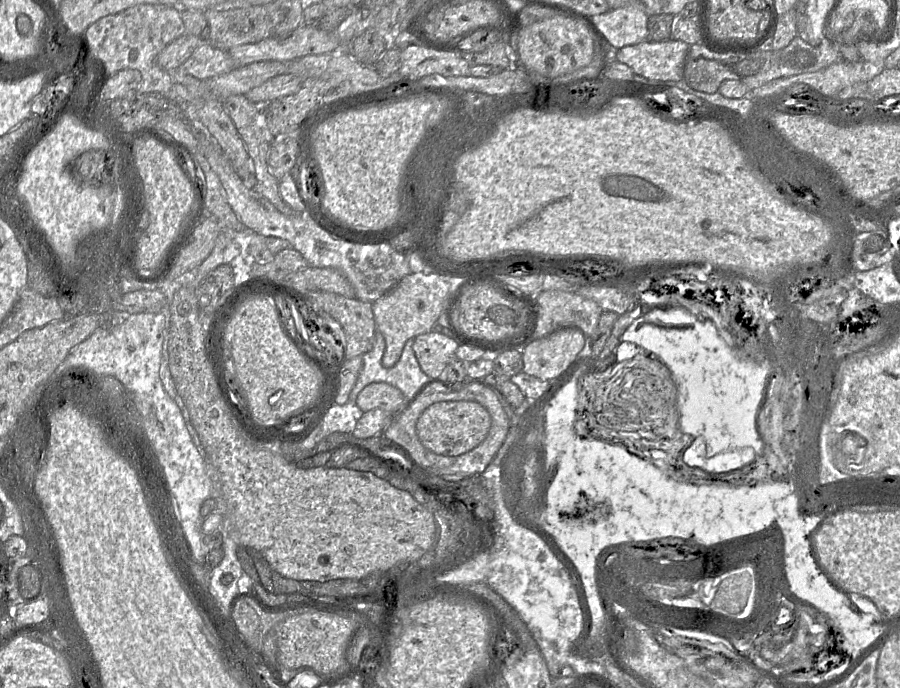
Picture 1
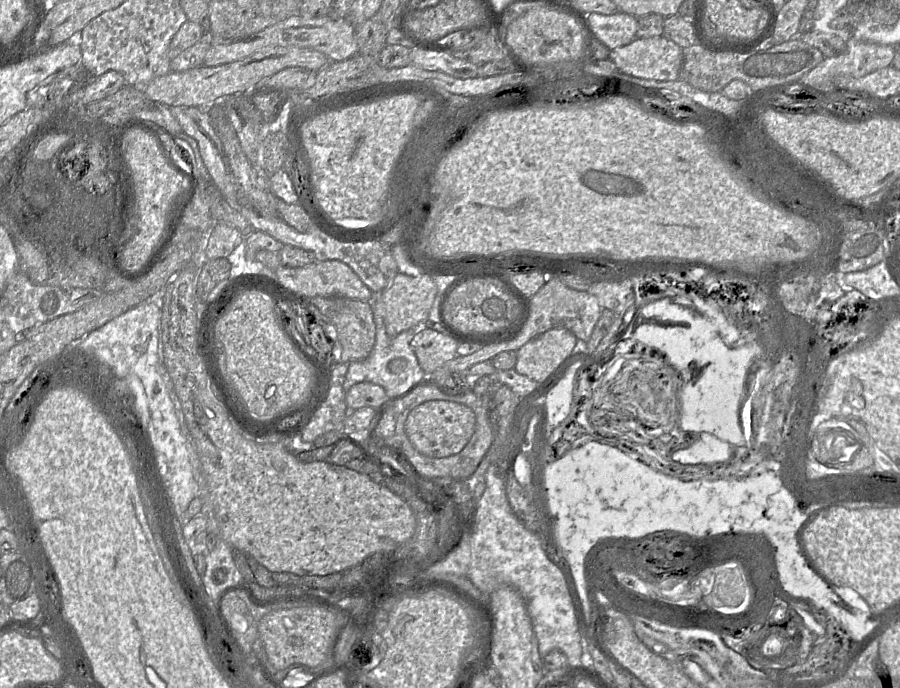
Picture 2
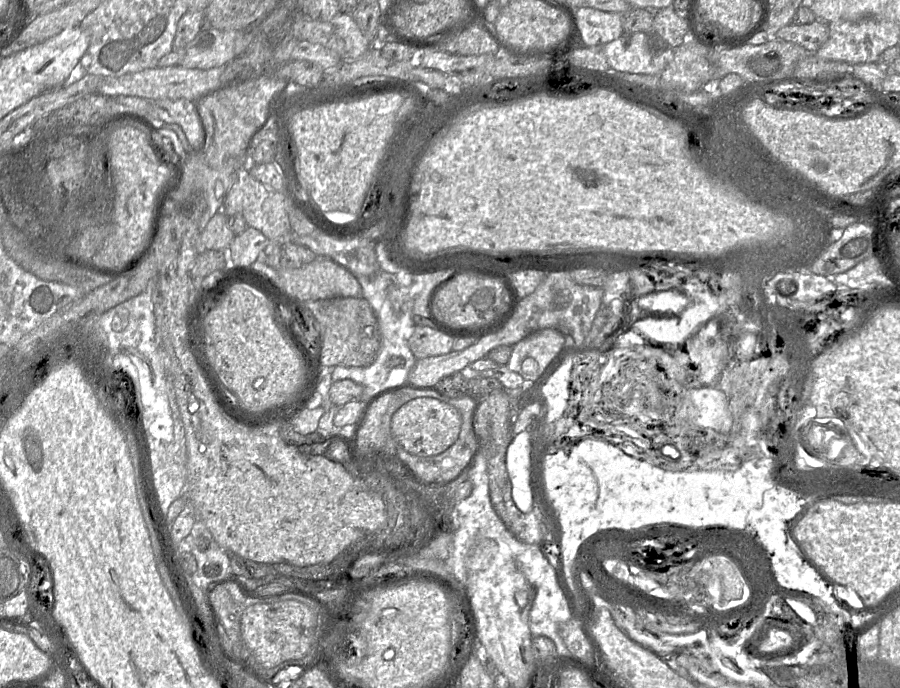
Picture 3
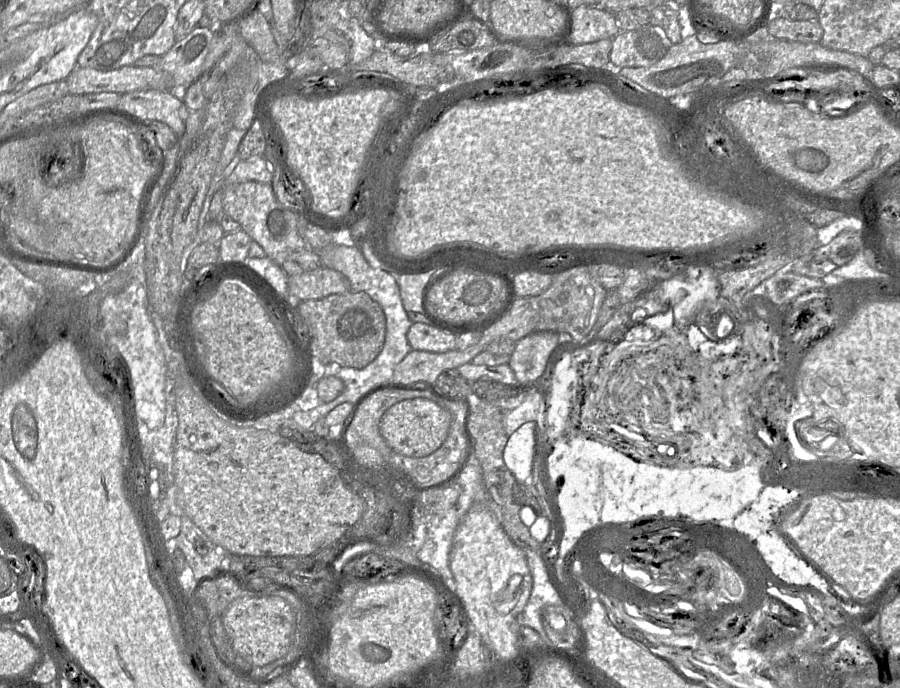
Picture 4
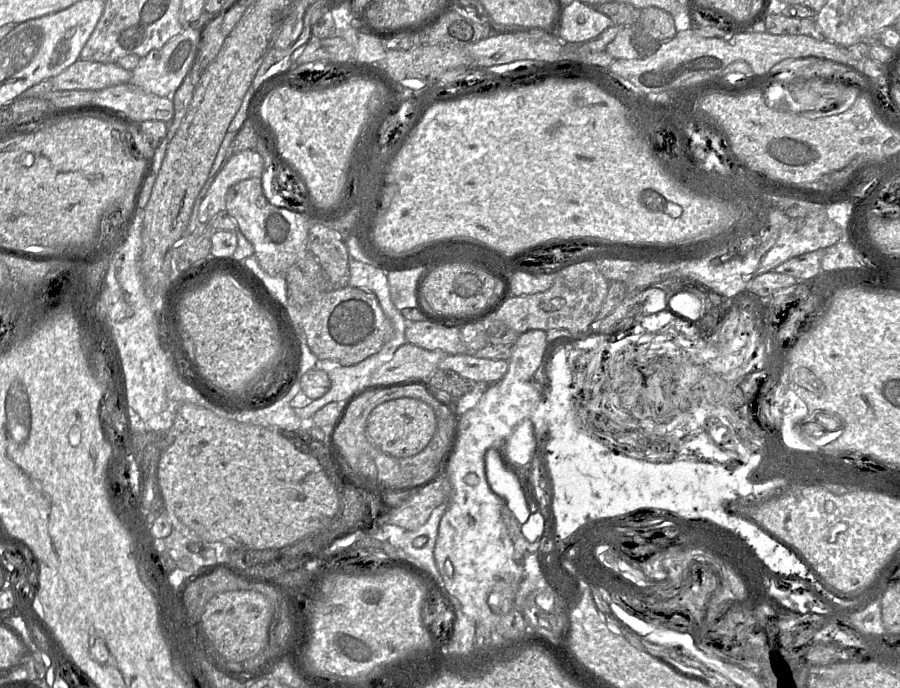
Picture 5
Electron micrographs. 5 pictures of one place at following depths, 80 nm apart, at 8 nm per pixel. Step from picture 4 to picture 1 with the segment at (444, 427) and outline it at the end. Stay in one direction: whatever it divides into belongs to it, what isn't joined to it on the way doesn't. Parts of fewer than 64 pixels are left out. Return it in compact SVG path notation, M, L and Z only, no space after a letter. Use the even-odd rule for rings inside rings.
M474 401L436 402L426 408L416 422L419 440L428 450L444 456L458 456L481 444L491 427L486 408Z

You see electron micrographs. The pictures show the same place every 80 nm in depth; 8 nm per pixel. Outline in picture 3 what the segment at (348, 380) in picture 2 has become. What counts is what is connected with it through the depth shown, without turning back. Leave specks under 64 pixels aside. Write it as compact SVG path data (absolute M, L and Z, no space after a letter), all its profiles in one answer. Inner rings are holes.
M380 270L375 275L354 275L360 283L363 291L363 297L371 304L379 325L380 332L380 347L375 360L368 366L335 366L330 376L332 382L339 380L350 379L364 387L362 400L367 400L368 397L378 394L379 397L387 392L394 391L399 387L408 383L408 376L412 368L417 362L417 359L409 346L416 323L413 321L413 313L397 314L388 299L388 287L391 284L397 284L395 275L389 274Z

